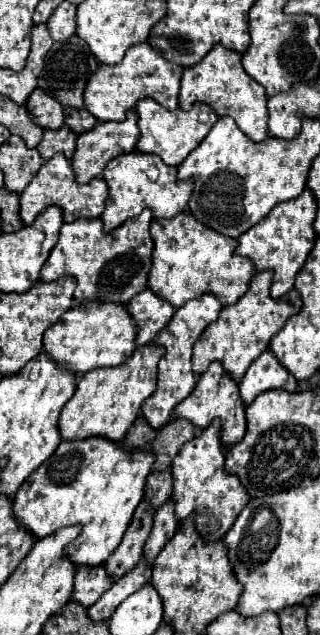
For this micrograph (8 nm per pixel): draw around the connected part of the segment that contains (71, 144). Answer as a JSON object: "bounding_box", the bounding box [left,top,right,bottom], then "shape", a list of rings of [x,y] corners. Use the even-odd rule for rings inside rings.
{"bounding_box":[37,126,77,160],"shape":[[[63,126],[59,130],[45,130],[43,140],[37,148],[45,160],[55,156],[57,152],[63,152],[71,160],[75,154],[75,146],[77,146],[77,134],[71,132],[69,126]]]}

